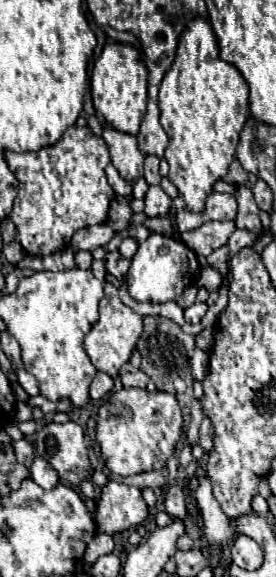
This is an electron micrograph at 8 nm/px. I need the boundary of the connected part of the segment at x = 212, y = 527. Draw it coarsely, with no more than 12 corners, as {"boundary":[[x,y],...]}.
{"boundary":[[199,477],[195,501],[199,505],[205,537],[227,545],[233,535],[229,519],[211,493],[207,477]]}

